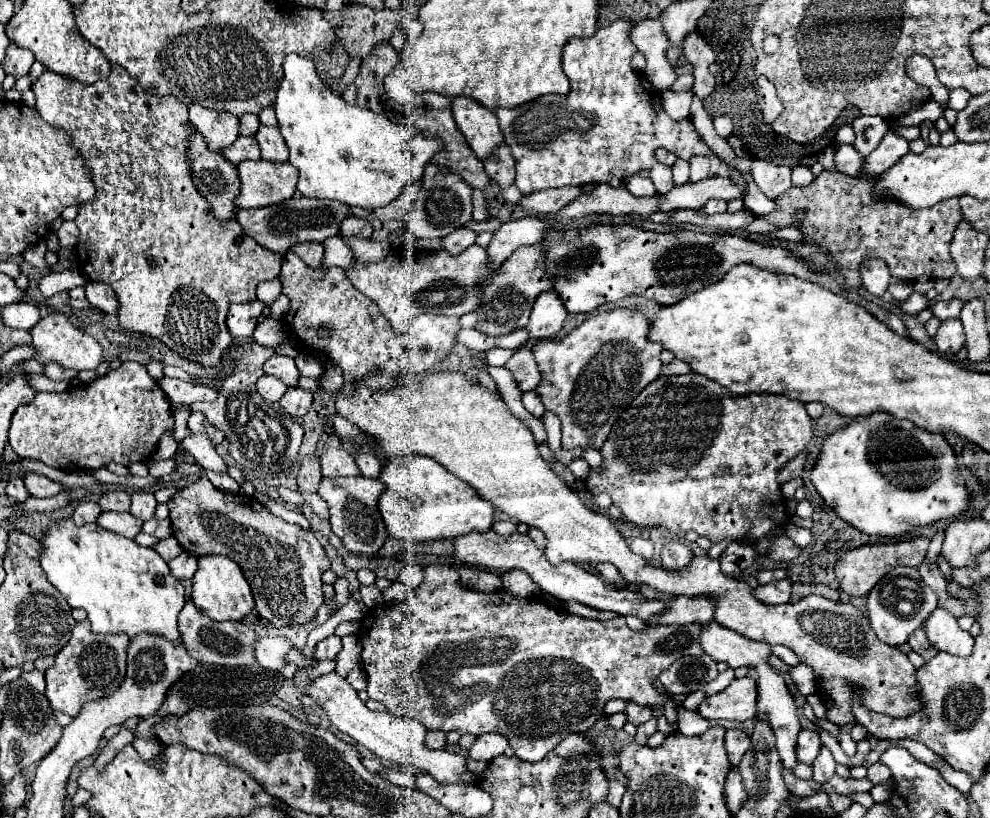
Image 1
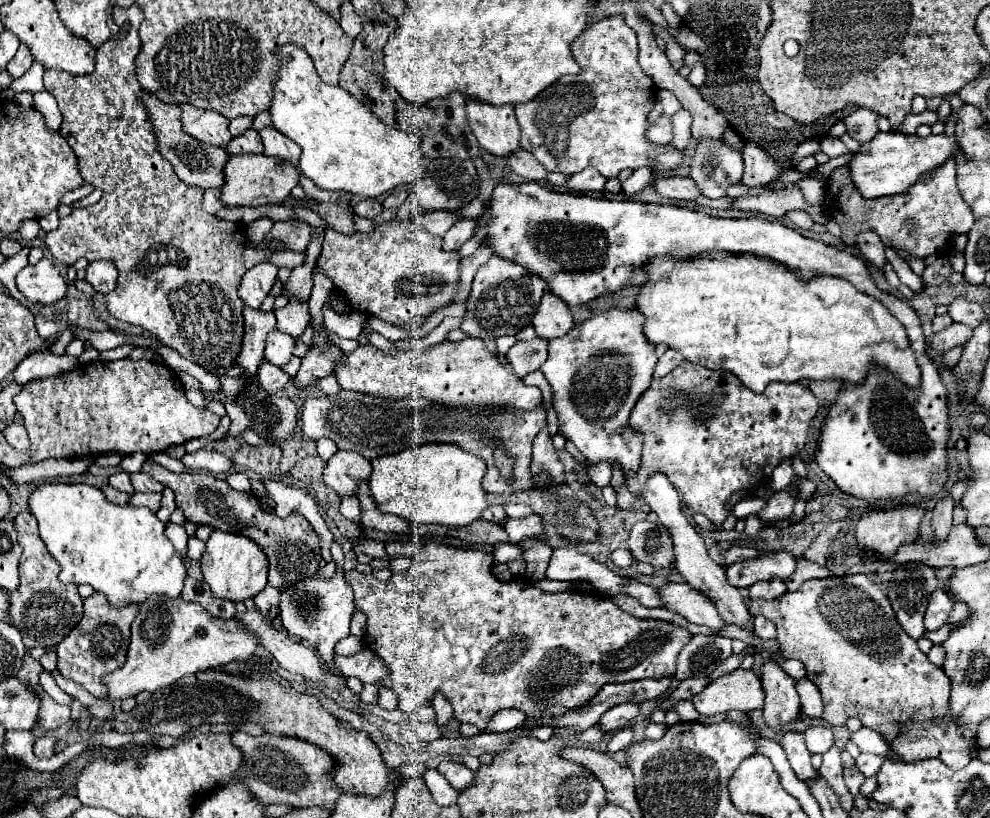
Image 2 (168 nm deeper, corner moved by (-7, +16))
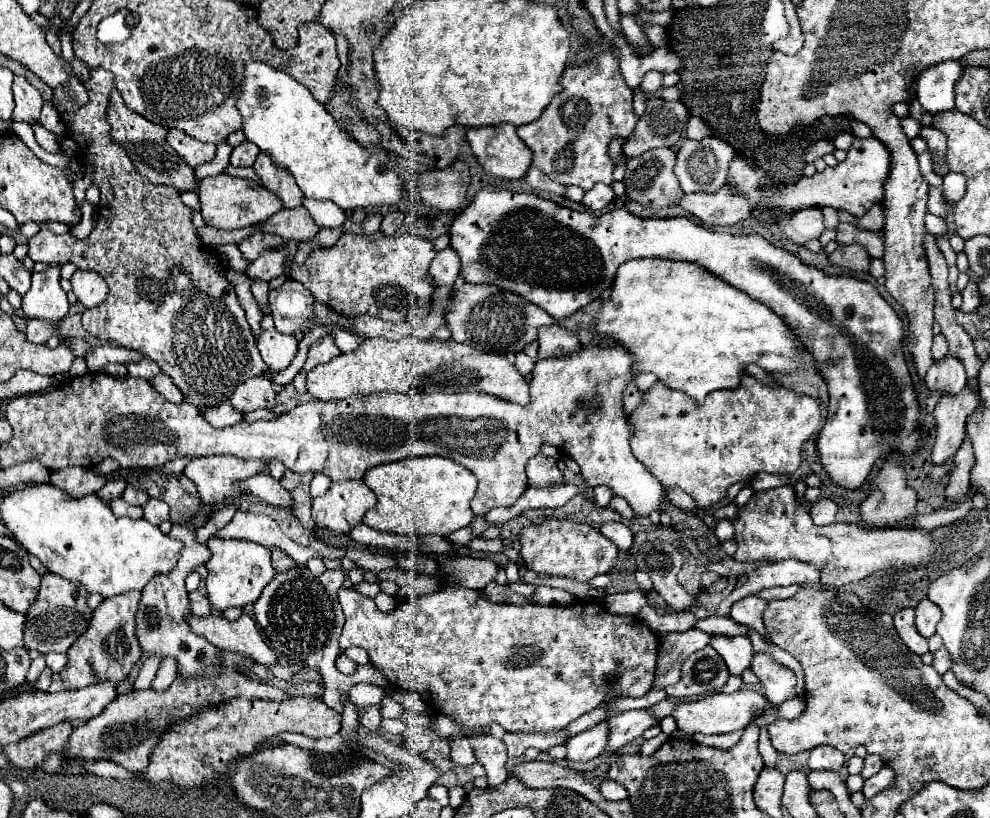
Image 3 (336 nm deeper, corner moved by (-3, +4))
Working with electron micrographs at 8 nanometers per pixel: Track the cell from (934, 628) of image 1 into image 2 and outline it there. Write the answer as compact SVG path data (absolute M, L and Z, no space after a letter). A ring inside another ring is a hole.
M940 588L936 592L932 592L932 600L928 602L928 610L924 616L926 630L938 630L940 626L948 624L952 608L954 608L954 600L950 598L948 592L944 592Z

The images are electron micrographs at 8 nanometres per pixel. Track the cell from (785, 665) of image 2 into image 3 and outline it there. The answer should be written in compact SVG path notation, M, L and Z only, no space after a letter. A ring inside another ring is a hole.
M746 596L746 598L742 598L742 600L738 600L738 602L732 604L730 618L734 622L738 622L738 624L746 624L746 626L754 628L756 632L760 632L762 639L767 644L770 644L768 635L764 626L762 626L762 612L764 612L766 604L768 602L762 600L762 598L758 598L758 596Z

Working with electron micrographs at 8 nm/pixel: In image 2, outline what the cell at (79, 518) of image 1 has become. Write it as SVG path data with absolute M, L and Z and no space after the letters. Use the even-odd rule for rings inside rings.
M100 486L100 490L104 492L104 496L106 496L106 500L110 500L110 502L114 502L114 504L120 504L120 506L124 506L126 502L128 502L128 494L124 494L124 492L120 492L120 490L116 490L116 488L112 488L112 486Z

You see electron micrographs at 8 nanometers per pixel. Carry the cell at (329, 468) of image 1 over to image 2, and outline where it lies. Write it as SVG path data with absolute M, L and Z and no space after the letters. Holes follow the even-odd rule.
M338 450L324 468L324 482L338 492L338 496L352 496L360 480L368 480L372 464L358 452Z

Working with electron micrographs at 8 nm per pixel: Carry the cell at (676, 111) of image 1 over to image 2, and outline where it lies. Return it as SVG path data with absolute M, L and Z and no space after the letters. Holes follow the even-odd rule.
M680 108L674 116L674 140L672 146L684 150L690 144L690 124L692 124L692 116L688 114L688 110Z

